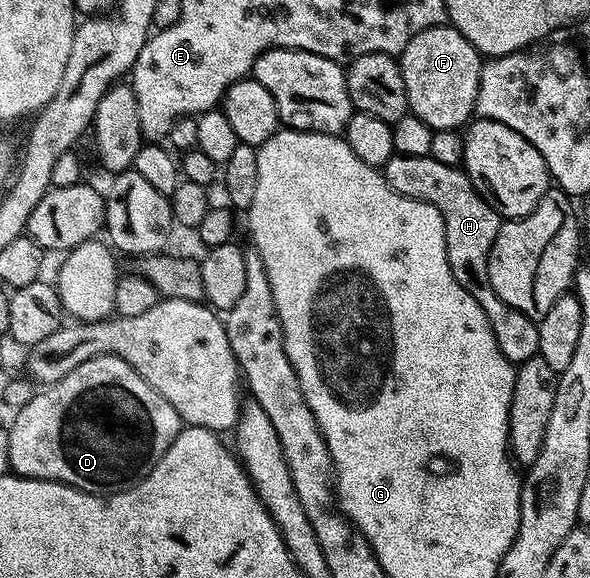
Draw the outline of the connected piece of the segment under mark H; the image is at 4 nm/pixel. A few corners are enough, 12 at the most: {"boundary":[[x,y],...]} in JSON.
{"boundary":[[394,153],[387,184],[439,208],[447,260],[499,352],[538,357],[539,325],[487,272],[502,224],[464,169]]}

